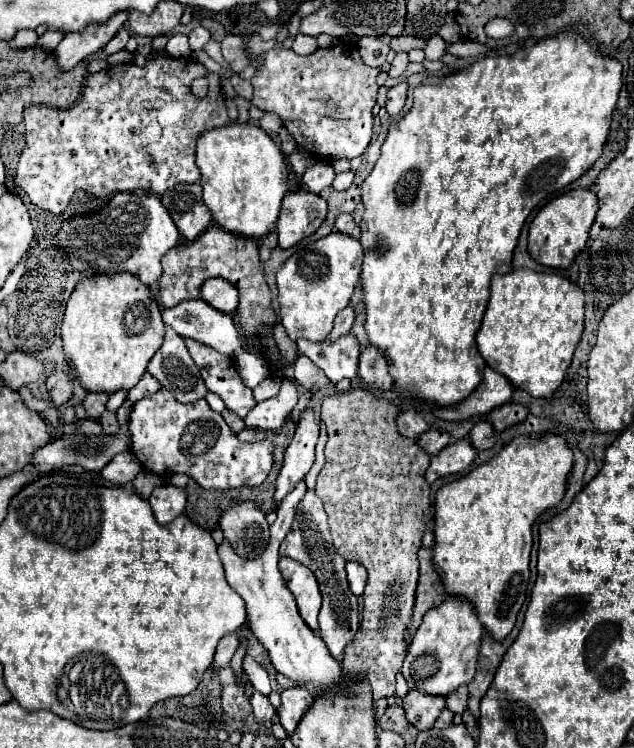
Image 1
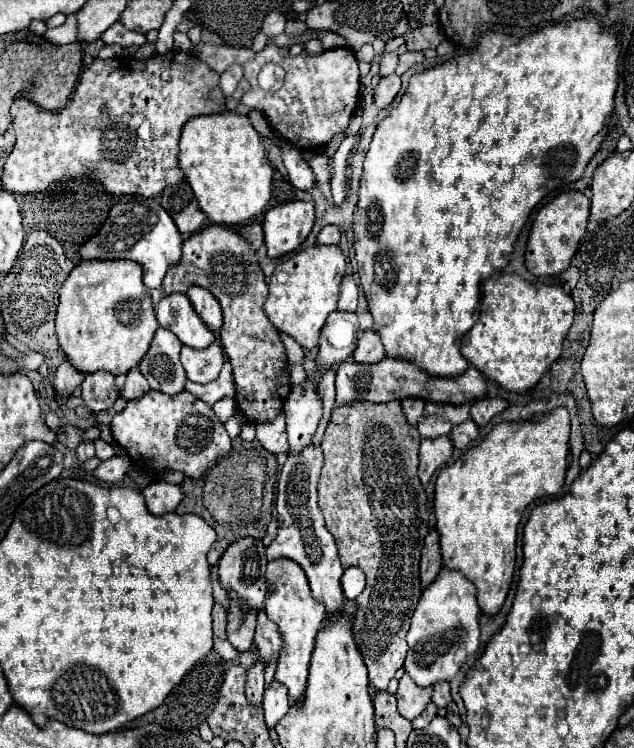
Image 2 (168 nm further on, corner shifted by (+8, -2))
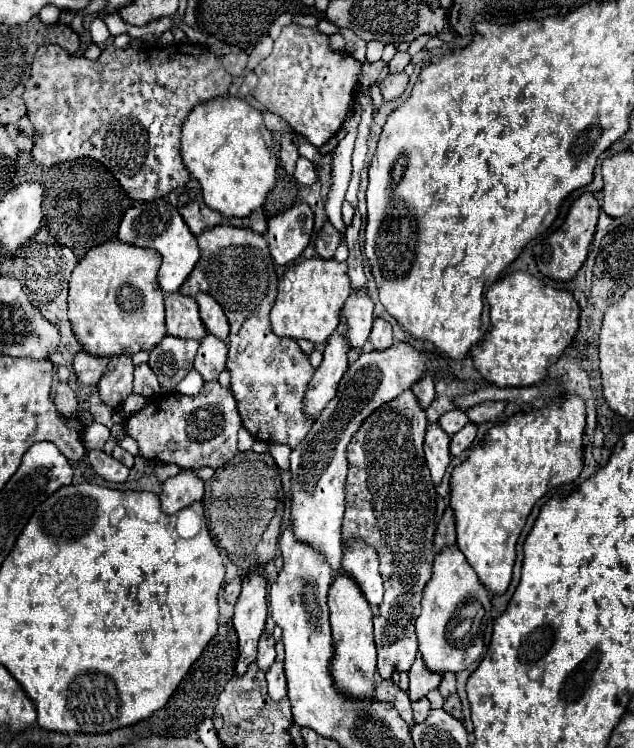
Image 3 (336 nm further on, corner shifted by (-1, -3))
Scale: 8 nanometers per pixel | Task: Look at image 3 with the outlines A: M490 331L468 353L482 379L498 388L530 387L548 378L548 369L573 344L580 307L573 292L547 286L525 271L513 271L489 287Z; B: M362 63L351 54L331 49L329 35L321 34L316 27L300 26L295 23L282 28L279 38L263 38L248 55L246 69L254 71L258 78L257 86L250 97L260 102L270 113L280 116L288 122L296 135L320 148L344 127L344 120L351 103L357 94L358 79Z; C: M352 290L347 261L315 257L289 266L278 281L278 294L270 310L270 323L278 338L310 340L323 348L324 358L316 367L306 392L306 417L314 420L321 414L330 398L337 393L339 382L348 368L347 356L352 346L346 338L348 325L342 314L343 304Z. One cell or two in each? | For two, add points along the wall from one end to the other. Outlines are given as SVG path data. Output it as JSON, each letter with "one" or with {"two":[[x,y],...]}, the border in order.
{"A":"one","B":{"two":[[274,40],[270,53],[254,70]]},"C":{"two":[[341,311],[337,315],[336,328],[323,344],[323,347]]}}

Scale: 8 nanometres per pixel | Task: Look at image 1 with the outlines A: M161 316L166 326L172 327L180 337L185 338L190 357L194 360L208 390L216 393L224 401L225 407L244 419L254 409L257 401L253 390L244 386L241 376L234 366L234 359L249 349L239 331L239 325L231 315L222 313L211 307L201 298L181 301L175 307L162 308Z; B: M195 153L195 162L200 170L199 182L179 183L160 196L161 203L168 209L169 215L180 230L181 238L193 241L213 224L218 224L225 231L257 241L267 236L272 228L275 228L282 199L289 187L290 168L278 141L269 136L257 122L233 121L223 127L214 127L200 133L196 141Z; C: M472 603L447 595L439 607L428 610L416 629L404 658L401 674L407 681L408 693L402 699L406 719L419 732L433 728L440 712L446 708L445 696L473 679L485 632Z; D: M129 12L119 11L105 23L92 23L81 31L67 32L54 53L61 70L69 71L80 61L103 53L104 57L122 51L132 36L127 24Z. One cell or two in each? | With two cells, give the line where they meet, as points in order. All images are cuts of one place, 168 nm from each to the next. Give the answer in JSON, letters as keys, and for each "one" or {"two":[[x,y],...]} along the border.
{"A":{"two":[[185,339],[193,338],[203,344],[207,344],[232,360]]},"B":{"two":[[199,182],[198,184],[202,188],[201,198],[211,213],[213,223]]},"C":{"two":[[410,690],[418,689],[428,694],[444,696]]},"D":{"two":[[125,26],[107,42],[102,51]]}}

